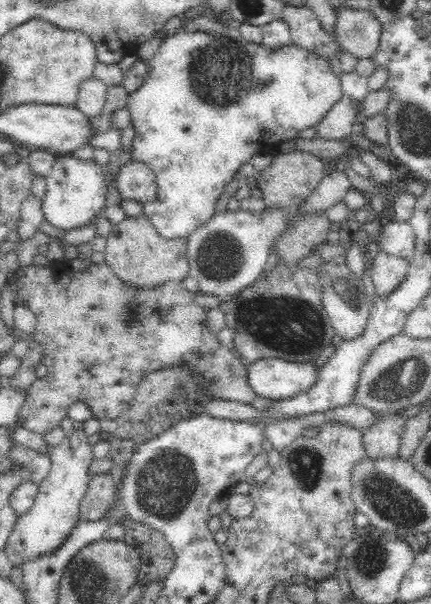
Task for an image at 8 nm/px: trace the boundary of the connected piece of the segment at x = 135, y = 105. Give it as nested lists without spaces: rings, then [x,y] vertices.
[[[205,18],[205,30],[193,30],[191,21],[175,31],[175,33],[164,38],[158,51],[148,60],[147,79],[135,92],[129,93],[128,102],[125,108],[129,111],[131,117],[131,126],[135,129],[133,134],[132,159],[136,162],[147,164],[156,176],[157,194],[152,201],[142,202],[144,217],[146,217],[155,231],[167,240],[169,239],[187,239],[197,228],[208,222],[217,210],[217,202],[221,194],[225,192],[226,184],[233,180],[235,172],[245,164],[249,163],[251,158],[264,152],[272,146],[287,139],[295,139],[298,133],[304,129],[315,127],[327,115],[327,112],[333,108],[334,104],[342,100],[342,85],[340,78],[332,72],[329,60],[325,60],[316,54],[307,52],[304,48],[289,43],[280,46],[278,49],[271,49],[267,45],[255,44],[246,41],[239,28],[222,27],[218,20]]]

